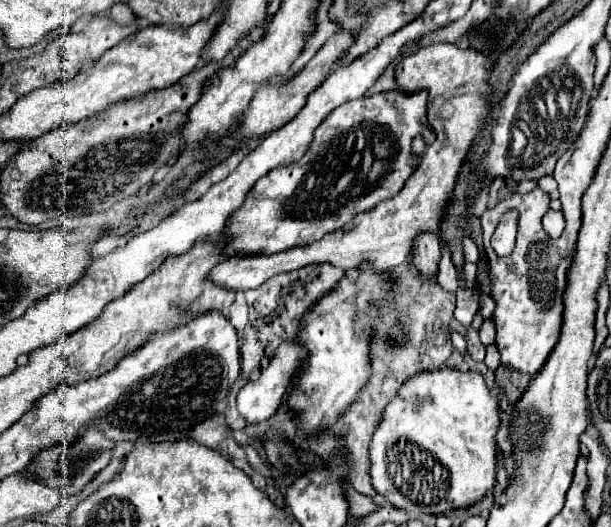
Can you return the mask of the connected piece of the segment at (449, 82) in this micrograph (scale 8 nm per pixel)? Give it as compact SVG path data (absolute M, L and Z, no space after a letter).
M455 44L423 46L419 48L419 52L397 62L395 82L399 92L429 92L427 120L437 136L431 145L426 145L421 136L412 142L411 152L415 152L415 156L421 160L413 176L409 176L409 180L405 182L405 188L391 200L383 200L373 210L357 214L349 224L325 234L313 244L297 246L277 254L235 254L229 260L221 262L217 268L213 268L209 278L215 284L231 290L249 290L261 286L275 274L299 270L309 264L329 262L343 270L373 264L375 270L381 272L401 264L401 260L407 260L417 232L439 232L441 216L445 212L449 194L455 188L465 154L469 152L471 142L481 134L483 118L491 112L487 104L487 94L491 90L487 84L489 72L485 68L489 62L491 60L481 52L463 50Z

